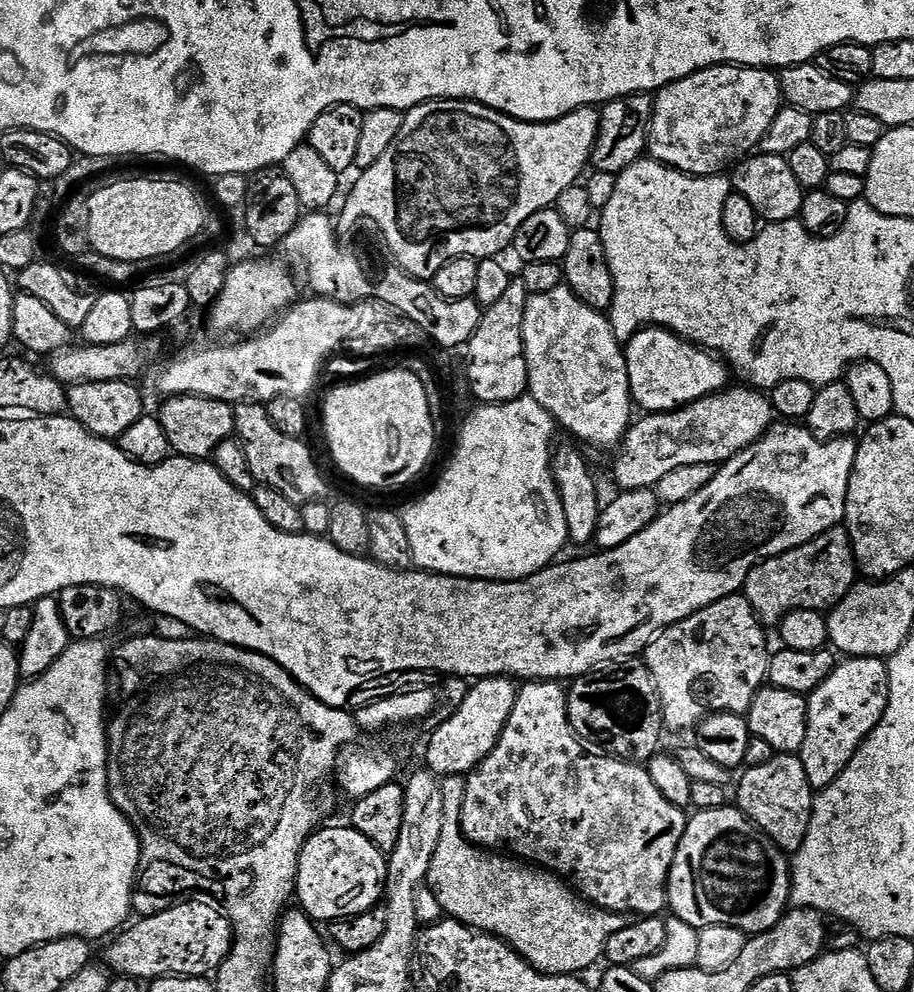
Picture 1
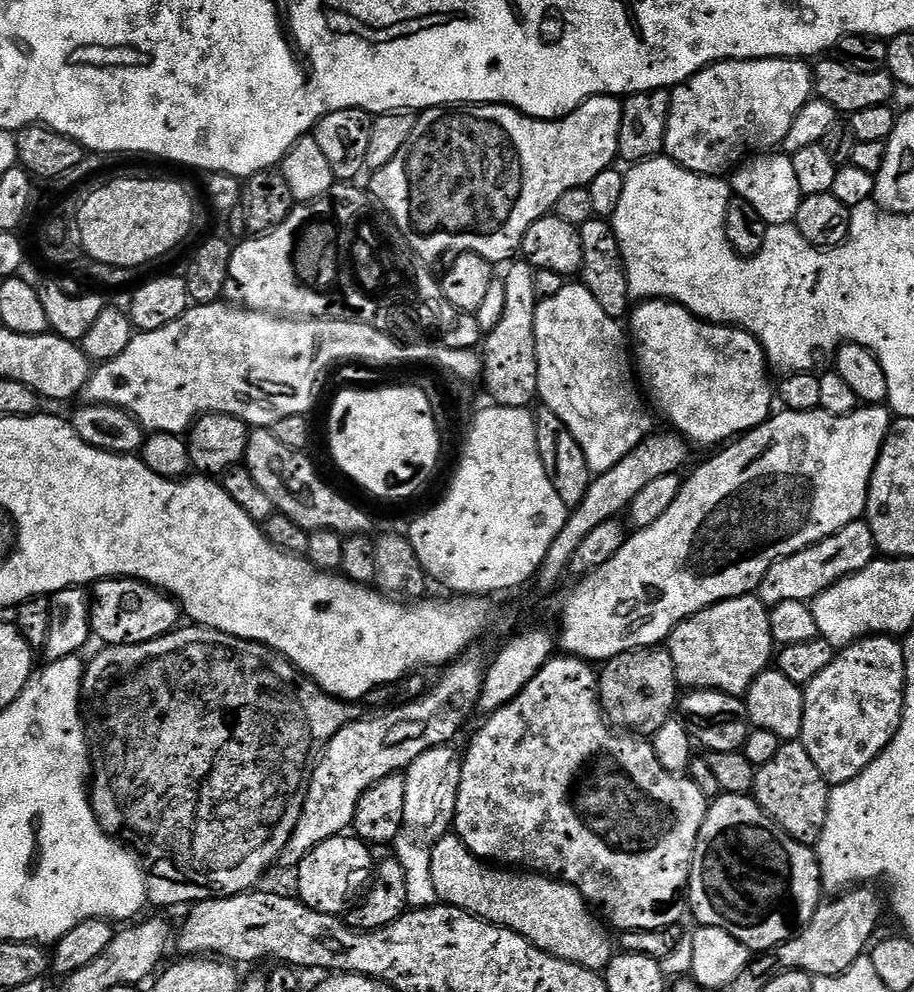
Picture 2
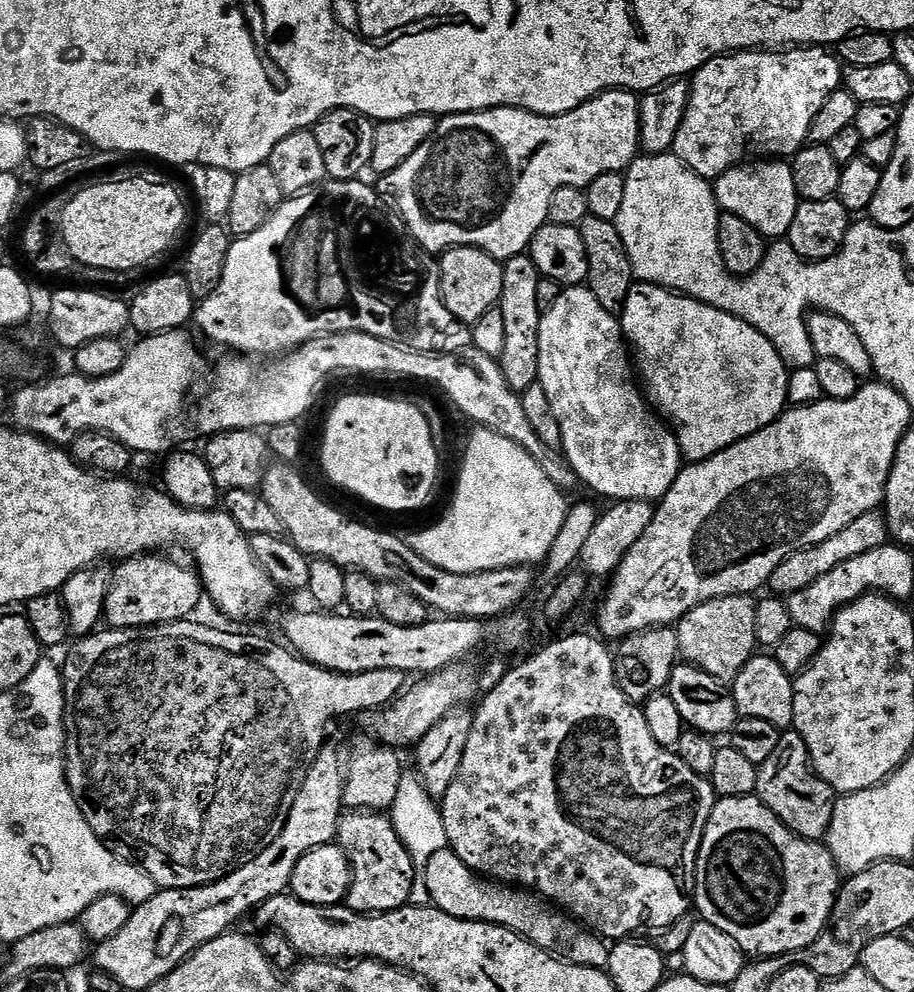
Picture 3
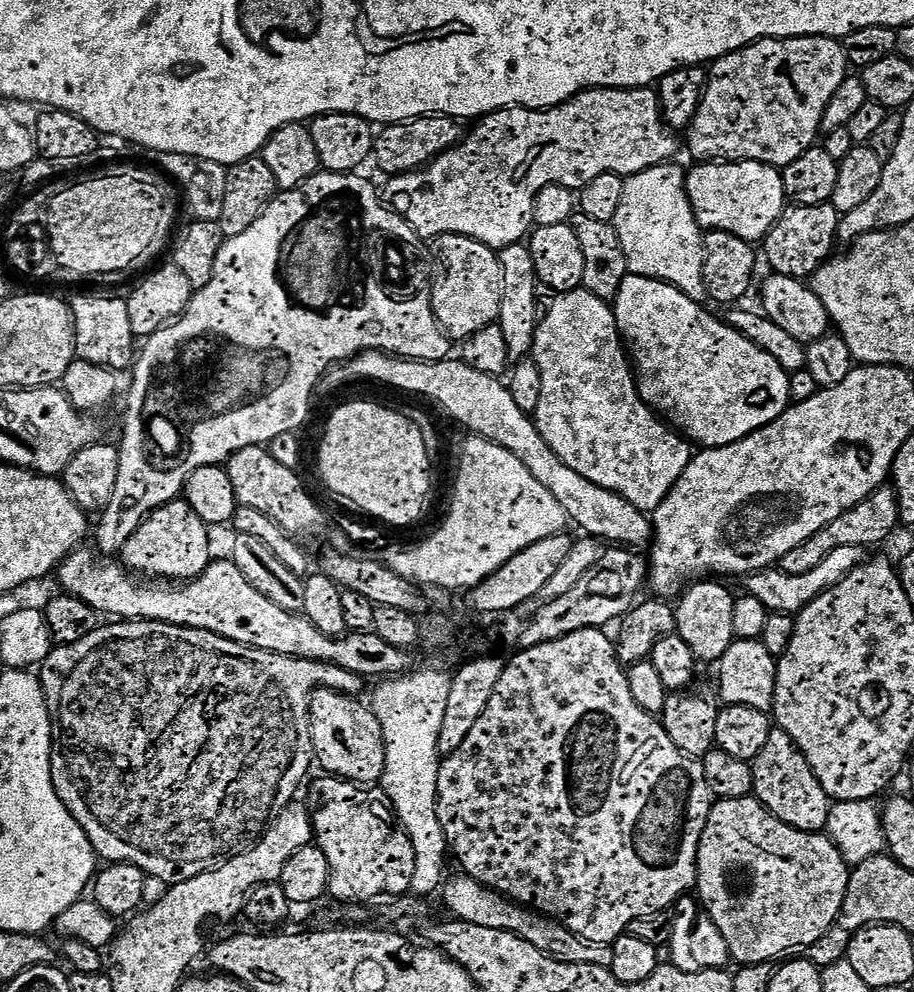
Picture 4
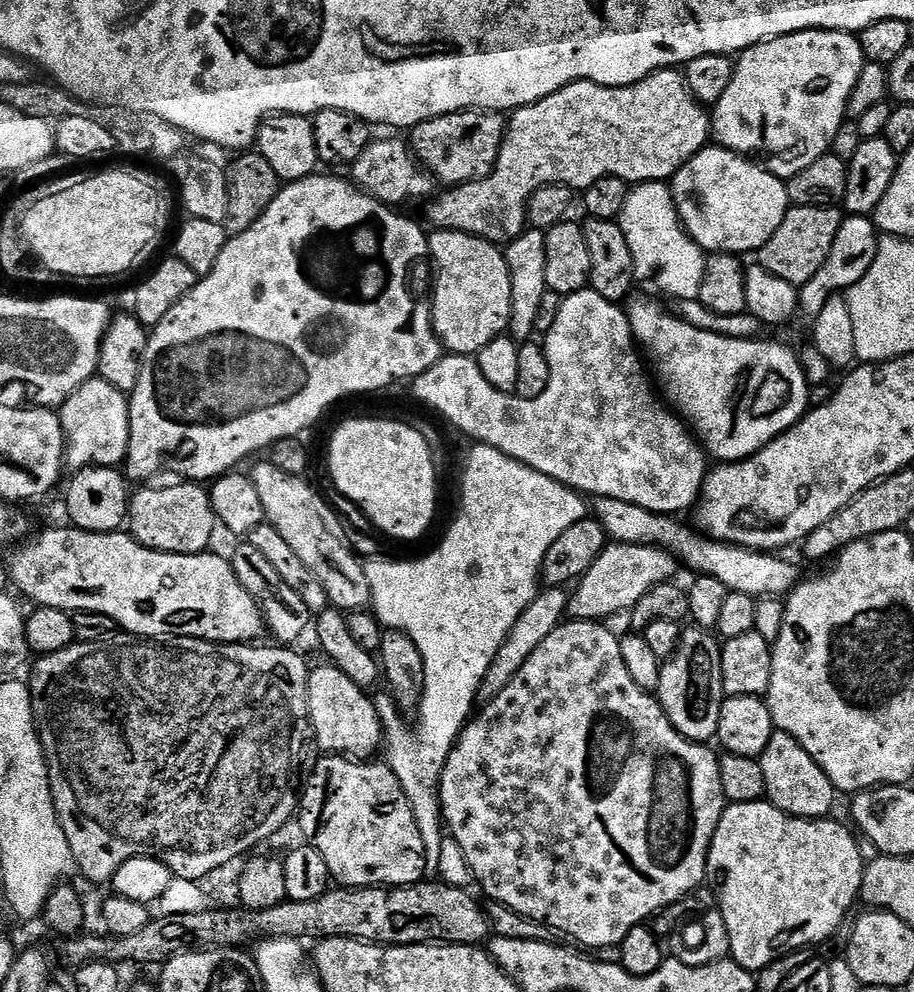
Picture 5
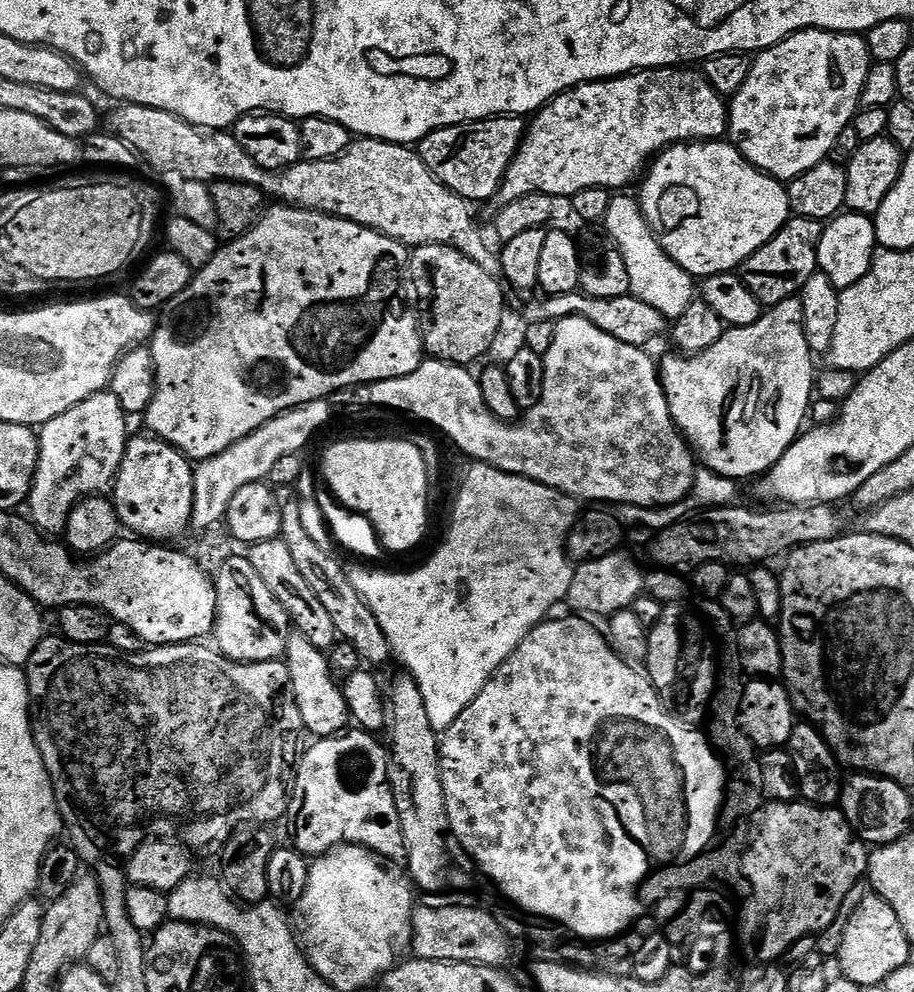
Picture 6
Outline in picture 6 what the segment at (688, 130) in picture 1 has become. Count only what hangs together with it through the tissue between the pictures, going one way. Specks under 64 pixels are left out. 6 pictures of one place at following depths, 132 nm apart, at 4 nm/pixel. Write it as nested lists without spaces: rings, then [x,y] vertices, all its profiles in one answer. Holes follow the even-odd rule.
[[[810,28],[795,32],[772,48],[765,48],[753,59],[750,76],[742,82],[742,90],[730,97],[727,135],[731,143],[745,160],[767,176],[781,182],[798,178],[811,167],[829,159],[838,142],[838,134],[842,134],[842,130],[850,127],[856,119],[869,63],[867,39],[850,32]]]

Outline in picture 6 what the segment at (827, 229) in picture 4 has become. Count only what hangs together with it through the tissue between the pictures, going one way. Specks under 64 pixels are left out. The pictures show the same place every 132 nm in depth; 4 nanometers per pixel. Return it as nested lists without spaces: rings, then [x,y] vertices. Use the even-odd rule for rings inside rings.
[[[793,215],[770,242],[766,242],[750,258],[746,258],[742,265],[744,284],[757,297],[761,303],[771,306],[791,300],[803,289],[809,278],[817,275],[818,272],[818,246],[822,238],[825,225],[818,220],[811,220],[808,217]]]

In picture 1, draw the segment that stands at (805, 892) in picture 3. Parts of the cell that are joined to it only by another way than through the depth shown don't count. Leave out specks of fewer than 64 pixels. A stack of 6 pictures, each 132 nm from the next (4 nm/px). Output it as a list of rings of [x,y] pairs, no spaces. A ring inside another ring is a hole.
[[[739,807],[701,808],[691,813],[684,825],[684,836],[676,847],[672,868],[668,871],[666,904],[670,912],[672,908],[671,915],[675,919],[697,930],[727,926],[745,934],[755,934],[773,928],[789,911],[791,898],[792,865],[789,857]]]

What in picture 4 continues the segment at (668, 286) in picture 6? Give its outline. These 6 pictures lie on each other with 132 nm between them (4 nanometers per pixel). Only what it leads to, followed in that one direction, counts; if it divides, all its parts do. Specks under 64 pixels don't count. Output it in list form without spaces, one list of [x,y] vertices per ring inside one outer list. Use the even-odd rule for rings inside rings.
[[[669,162],[666,164],[659,164],[653,168],[648,168],[644,172],[639,172],[636,176],[630,176],[625,179],[625,196],[618,212],[618,231],[620,233],[620,244],[624,248],[624,253],[628,259],[628,270],[631,275],[645,276],[646,278],[654,278],[661,280],[667,284],[673,284],[676,288],[686,293],[686,295],[693,298],[703,297],[703,292],[706,292],[706,232],[701,228],[699,219],[696,214],[696,209],[692,203],[690,189],[688,187],[688,177],[685,169],[680,169],[676,162]]]

